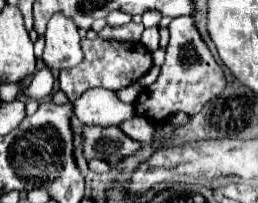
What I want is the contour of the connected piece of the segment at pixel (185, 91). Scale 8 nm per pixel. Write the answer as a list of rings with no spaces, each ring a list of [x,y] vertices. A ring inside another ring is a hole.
[[[180,16],[174,18],[170,24],[170,42],[166,46],[166,62],[162,64],[162,72],[154,84],[142,90],[140,98],[134,104],[134,112],[148,118],[150,122],[164,124],[176,112],[184,112],[188,116],[198,114],[224,88],[224,72],[210,54],[208,44],[202,40],[196,22],[190,16]]]

